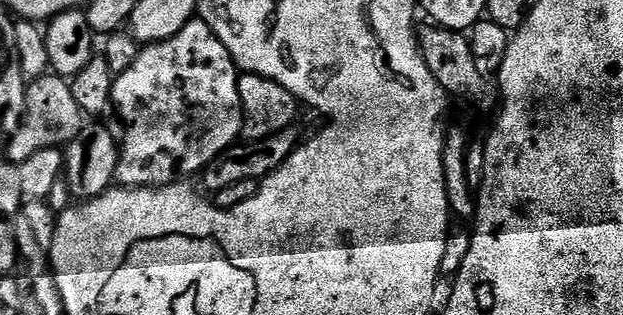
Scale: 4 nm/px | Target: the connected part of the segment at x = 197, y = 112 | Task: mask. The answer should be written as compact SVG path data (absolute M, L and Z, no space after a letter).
M193 18L174 38L141 47L134 64L116 76L112 103L126 125L116 171L116 180L121 185L149 188L192 178L188 176L203 173L208 164L241 139L244 103L240 101L238 65L227 46L216 37L215 27L207 19L200 19Z

